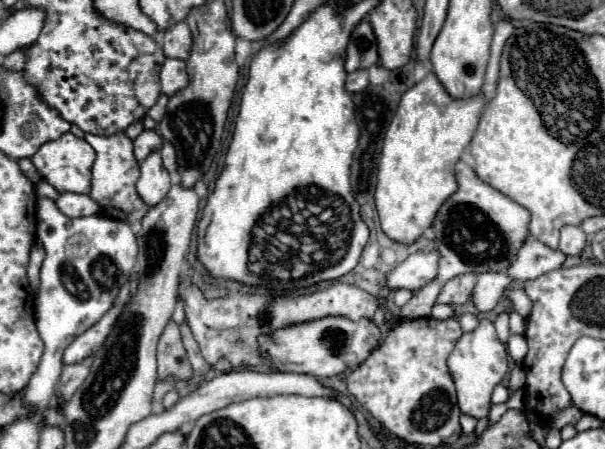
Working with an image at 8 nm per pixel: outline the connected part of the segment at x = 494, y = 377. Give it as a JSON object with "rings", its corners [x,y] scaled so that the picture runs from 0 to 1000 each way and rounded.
{"rings":[[[793,713],[790,731],[783,739],[764,744],[764,753],[754,762],[747,788],[740,793],[740,820],[744,837],[754,855],[757,873],[757,909],[764,922],[774,922],[787,935],[803,931],[813,904],[813,873],[830,851],[833,833],[840,829],[840,784],[836,766],[823,757],[817,722],[810,713]]]}

